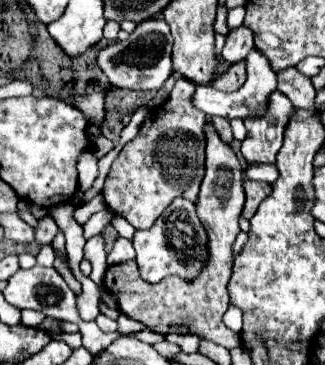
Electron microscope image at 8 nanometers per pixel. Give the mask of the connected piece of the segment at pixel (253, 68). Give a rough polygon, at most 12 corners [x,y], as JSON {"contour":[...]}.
{"contour":[[249,52],[237,92],[199,86],[195,108],[209,116],[261,116],[277,86],[269,60]]}

